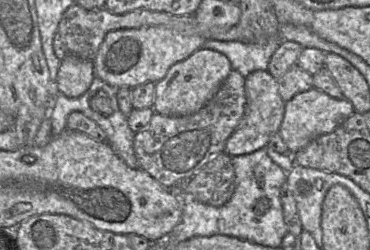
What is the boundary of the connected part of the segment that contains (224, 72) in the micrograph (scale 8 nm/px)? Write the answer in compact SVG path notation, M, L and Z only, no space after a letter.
M203 47L196 50L188 58L171 66L165 77L155 83L154 111L166 116L190 115L199 111L213 98L232 69L229 59L224 54Z

